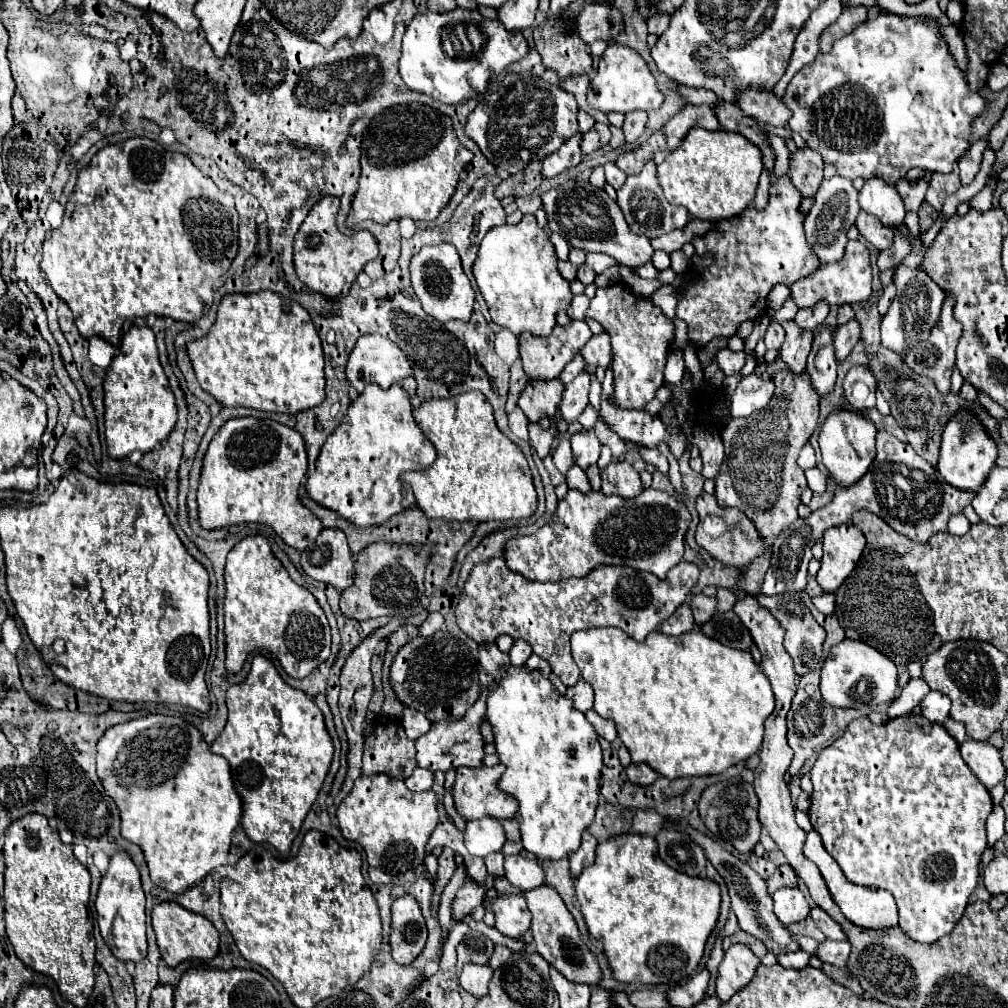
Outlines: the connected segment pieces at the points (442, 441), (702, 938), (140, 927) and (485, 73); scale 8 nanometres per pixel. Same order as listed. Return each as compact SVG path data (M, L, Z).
M466 392L450 398L432 398L414 408L414 418L426 438L436 448L436 460L432 466L412 472L410 484L420 510L428 518L458 520L458 522L488 522L488 520L520 520L532 516L536 510L536 490L532 474L522 450L508 440L496 426L492 406L480 392Z
M622 834L596 846L596 860L584 868L576 880L576 896L590 934L602 942L614 978L628 984L672 988L688 980L702 954L706 940L718 920L720 888L708 878L692 878L672 870L656 854L658 844L652 836Z
M114 854L108 872L102 876L100 890L96 896L98 928L112 950L112 954L122 962L140 962L146 956L146 914L144 914L144 892L140 884L140 874L128 854Z
M454 8L444 14L424 12L416 14L408 24L406 34L402 38L402 56L400 56L400 76L410 90L428 94L444 104L462 104L480 90L486 88L492 74L500 74L506 64L512 64L528 52L528 44L518 30L506 30L498 20L484 18L478 10Z

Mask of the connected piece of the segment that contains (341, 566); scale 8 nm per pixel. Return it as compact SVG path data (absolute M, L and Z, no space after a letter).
M322 530L316 542L302 552L300 564L312 580L332 584L340 592L352 586L354 560L342 530Z

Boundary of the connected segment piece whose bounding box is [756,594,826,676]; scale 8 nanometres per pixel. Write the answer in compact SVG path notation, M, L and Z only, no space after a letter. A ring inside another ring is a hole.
M756 594L756 600L760 602L760 606L764 606L766 610L772 612L772 616L786 628L786 638L784 638L784 646L790 654L790 658L794 660L794 670L798 676L804 676L806 672L818 668L818 662L822 658L822 644L826 638L824 628L812 618L808 606L802 602L802 598L798 594L778 594L778 596L764 596L764 594Z

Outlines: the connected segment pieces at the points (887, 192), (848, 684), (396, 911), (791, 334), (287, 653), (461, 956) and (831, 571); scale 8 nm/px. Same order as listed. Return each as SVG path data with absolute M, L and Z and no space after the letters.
M872 178L864 184L858 202L864 212L878 216L888 228L898 228L904 222L906 210L900 194L896 194L896 188L880 178Z
M846 638L840 644L836 644L830 650L830 656L824 660L820 692L828 704L840 706L840 708L874 708L874 706L884 704L884 702L890 704L898 696L898 672L896 672L894 662L890 658L886 658L884 654L880 654L878 650L874 650L872 646L868 646L860 640Z
M410 894L392 904L392 958L398 964L410 964L423 950L428 936L420 906Z
M782 322L786 330L786 340L780 348L780 358L788 364L788 368L800 376L806 366L806 358L810 354L810 344L812 344L812 332L810 330L800 330L794 322Z
M248 536L240 540L228 552L224 578L226 578L226 598L224 598L226 660L224 660L224 666L228 672L240 672L244 660L254 650L272 652L290 678L308 676L314 668L318 668L330 656L330 626L320 604L306 588L298 586L288 576L284 566L270 552L270 544L264 536Z
M468 932L466 938L458 944L458 970L462 970L464 964L488 964L488 958L492 956L494 944L480 932Z
M842 524L836 528L828 528L824 532L824 556L820 560L820 570L816 574L818 584L824 592L834 592L846 576L854 570L866 540L862 532L852 524Z

